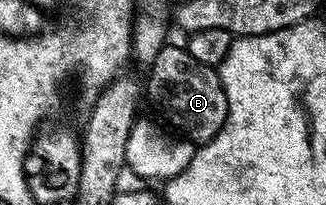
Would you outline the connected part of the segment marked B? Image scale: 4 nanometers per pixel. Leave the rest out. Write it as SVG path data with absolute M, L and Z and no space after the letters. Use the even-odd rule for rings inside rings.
M166 45L155 57L155 61L148 64L147 71L147 99L153 102L154 109L162 115L160 118L174 132L180 133L194 145L209 143L221 132L227 121L229 102L218 68L195 61L195 57L191 57L184 46Z

